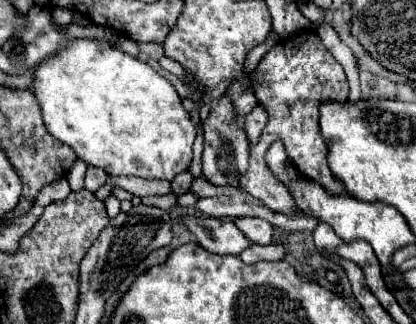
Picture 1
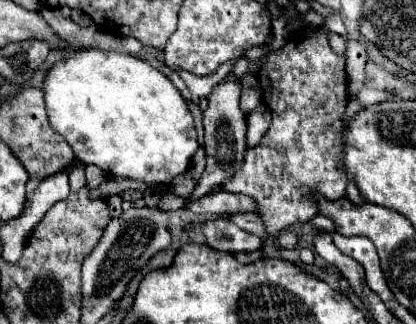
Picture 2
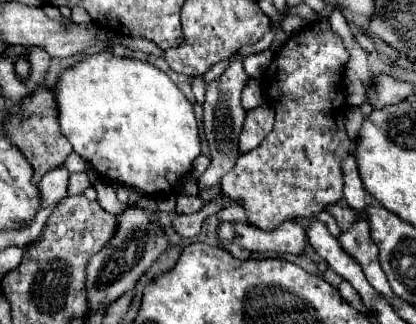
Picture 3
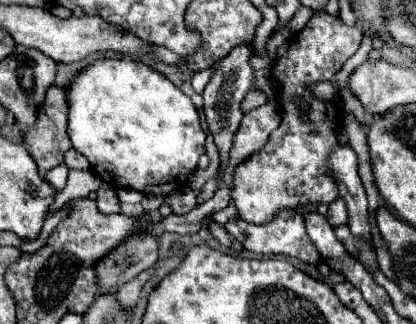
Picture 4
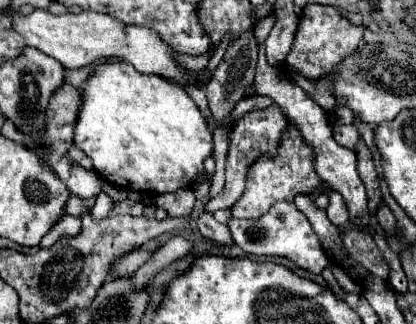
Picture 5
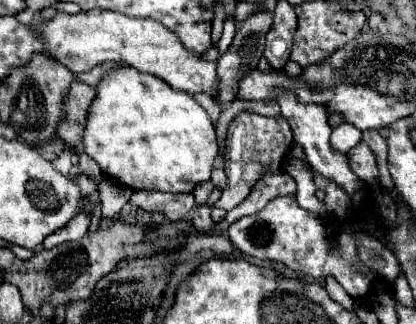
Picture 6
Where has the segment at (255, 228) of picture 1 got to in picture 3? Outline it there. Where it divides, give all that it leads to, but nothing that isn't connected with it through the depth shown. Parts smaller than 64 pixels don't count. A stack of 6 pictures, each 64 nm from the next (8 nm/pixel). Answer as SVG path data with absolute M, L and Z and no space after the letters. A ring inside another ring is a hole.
M228 206L228 208L222 208L218 214L220 214L220 220L224 220L224 222L248 224L248 216L246 216L242 206Z

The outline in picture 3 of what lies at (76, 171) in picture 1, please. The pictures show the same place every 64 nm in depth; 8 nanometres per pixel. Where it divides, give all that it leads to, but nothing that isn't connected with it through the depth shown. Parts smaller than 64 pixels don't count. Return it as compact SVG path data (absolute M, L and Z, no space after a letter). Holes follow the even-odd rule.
M76 172L70 174L68 182L68 196L82 194L90 186L88 174L86 172Z

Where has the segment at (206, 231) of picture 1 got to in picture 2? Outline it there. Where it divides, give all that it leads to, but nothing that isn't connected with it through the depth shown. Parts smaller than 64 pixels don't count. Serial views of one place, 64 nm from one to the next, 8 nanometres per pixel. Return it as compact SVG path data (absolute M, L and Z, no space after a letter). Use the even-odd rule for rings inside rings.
M228 218L202 222L200 230L202 230L202 236L206 238L206 244L218 252L230 252L230 254L252 252L262 246L262 240L258 236L244 232Z

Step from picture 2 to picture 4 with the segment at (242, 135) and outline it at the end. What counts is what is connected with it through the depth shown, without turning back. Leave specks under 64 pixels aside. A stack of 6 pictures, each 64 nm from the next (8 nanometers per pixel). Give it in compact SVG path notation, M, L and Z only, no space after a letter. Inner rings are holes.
M240 44L238 48L234 48L222 62L220 68L212 74L210 82L206 84L204 90L204 114L206 114L206 122L208 122L208 130L212 132L214 144L218 148L220 154L220 168L218 172L224 172L224 168L228 166L228 156L230 156L230 148L232 148L232 136L236 134L236 130L240 128L240 120L244 116L240 102L244 98L244 94L252 88L254 84L254 72L250 68L250 48L248 44Z

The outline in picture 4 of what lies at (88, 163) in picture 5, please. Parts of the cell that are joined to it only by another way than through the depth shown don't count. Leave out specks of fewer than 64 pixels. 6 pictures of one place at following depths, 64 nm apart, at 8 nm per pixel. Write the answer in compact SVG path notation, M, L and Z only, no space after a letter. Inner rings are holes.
M68 150L64 162L66 162L66 166L72 168L72 170L88 170L88 166L90 166L88 160L86 160L82 154L78 154L76 150Z

